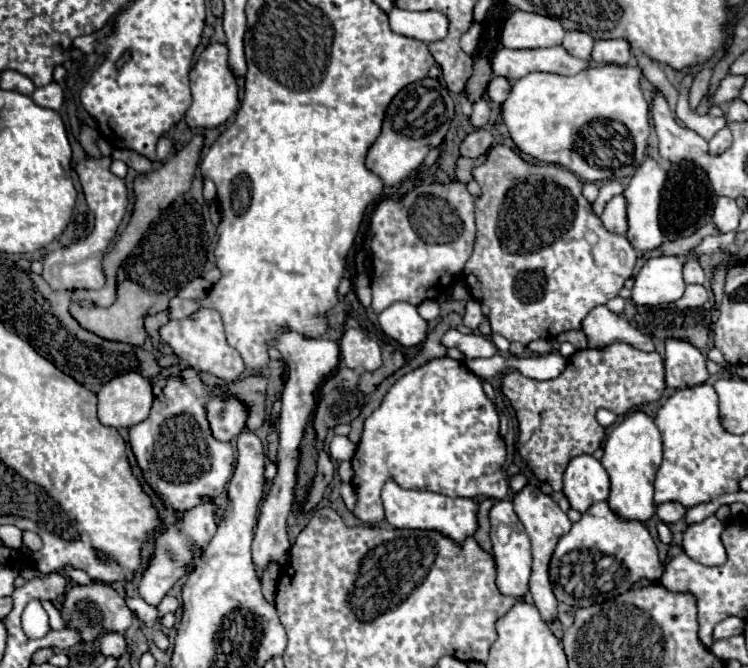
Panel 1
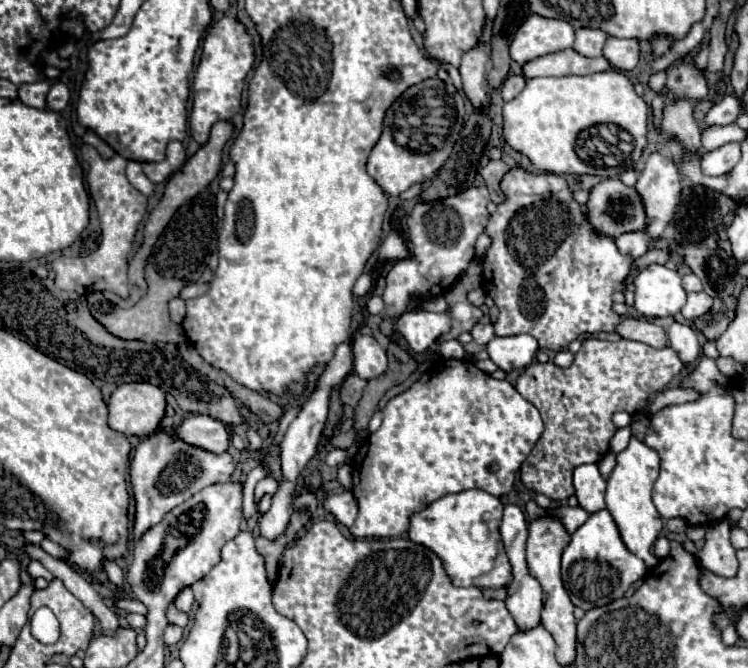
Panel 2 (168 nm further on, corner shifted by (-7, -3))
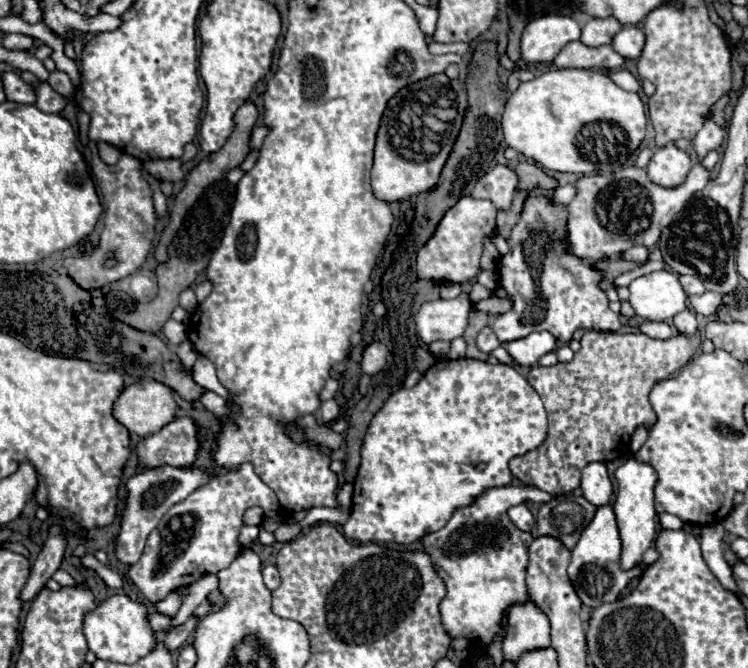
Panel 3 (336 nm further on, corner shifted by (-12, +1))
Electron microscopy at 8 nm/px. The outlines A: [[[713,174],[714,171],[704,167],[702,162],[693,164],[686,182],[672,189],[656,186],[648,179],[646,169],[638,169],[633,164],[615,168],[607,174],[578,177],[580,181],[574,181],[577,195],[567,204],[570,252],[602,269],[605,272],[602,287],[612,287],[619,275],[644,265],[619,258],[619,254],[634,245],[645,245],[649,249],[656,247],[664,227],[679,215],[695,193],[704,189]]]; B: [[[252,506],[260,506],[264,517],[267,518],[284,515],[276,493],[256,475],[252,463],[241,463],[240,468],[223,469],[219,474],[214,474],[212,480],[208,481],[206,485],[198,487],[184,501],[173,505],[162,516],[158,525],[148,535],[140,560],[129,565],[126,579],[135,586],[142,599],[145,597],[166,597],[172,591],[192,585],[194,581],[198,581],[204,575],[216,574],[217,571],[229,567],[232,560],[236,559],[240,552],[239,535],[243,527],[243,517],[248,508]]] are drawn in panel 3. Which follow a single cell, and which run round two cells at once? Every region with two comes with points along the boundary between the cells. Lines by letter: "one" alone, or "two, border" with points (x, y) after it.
A: two, border (617, 257), (604, 257), (590, 263)
B: one

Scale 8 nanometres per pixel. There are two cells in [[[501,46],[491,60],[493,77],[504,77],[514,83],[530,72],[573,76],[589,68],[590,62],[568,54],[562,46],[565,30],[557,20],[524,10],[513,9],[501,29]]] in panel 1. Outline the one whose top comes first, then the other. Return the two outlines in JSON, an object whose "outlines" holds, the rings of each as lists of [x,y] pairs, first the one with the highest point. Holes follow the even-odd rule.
{"outlines":[[[[513,9],[501,29],[501,46],[510,49],[540,49],[562,45],[565,30],[557,20]]],[[[562,45],[540,49],[510,49],[499,46],[497,53],[491,60],[493,77],[507,78],[511,84],[515,80],[520,80],[523,76],[530,74],[530,72],[546,72],[573,76],[589,68],[589,65],[589,61],[581,60],[581,58],[575,58],[575,56],[568,54]]]]}

